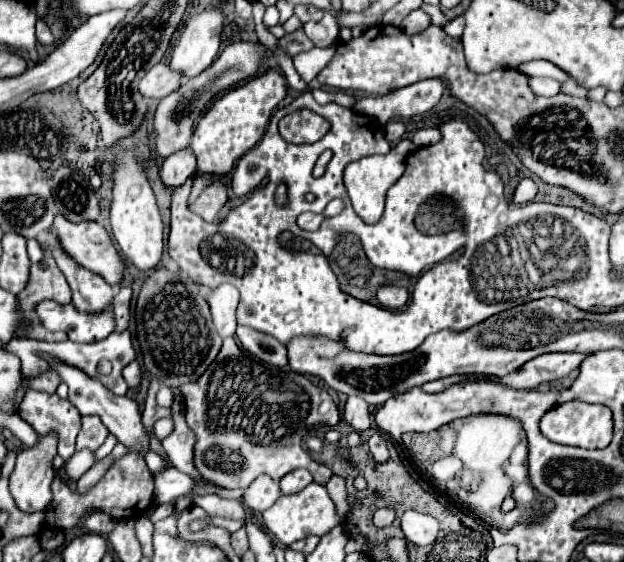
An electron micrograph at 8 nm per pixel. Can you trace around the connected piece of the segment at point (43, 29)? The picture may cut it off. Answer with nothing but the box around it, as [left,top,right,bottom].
[37,20,53,46]

